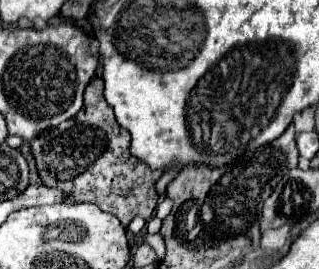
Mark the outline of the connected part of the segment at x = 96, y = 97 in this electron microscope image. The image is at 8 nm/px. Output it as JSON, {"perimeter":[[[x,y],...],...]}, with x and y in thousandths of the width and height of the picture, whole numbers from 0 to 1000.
{"perimeter":[[[298,283],[266,335],[260,409],[235,439],[97,520],[97,565],[116,595],[116,632],[141,691],[216,714],[210,751],[223,758],[304,758],[323,788],[361,796],[398,848],[423,803],[455,818],[473,810],[498,743],[486,677],[511,654],[511,639],[486,639],[442,595],[423,595],[404,565],[404,491],[386,476],[361,491],[361,476],[367,446],[354,401],[323,364],[323,290]]]}

